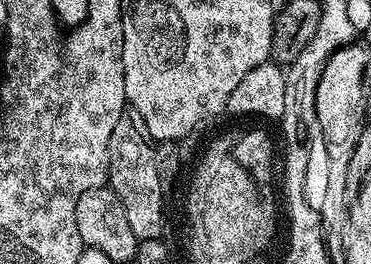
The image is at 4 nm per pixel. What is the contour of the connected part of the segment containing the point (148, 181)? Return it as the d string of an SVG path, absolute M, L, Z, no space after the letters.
M133 109L123 111L120 121L112 129L110 138L110 178L108 186L122 203L124 217L138 240L163 238L168 219L162 214L162 198L158 174L155 174L154 155L147 144L148 125Z

